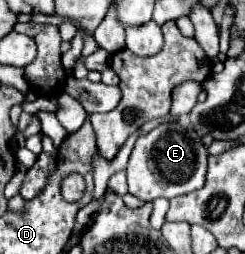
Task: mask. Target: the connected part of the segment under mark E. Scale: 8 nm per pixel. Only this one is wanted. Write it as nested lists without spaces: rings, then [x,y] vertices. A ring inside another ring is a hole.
[[[161,123],[153,131],[141,135],[133,147],[127,165],[129,193],[141,201],[153,201],[157,197],[173,199],[177,195],[191,193],[205,185],[207,175],[207,147],[193,129],[185,129],[179,123]],[[151,157],[151,171],[149,171]]]

